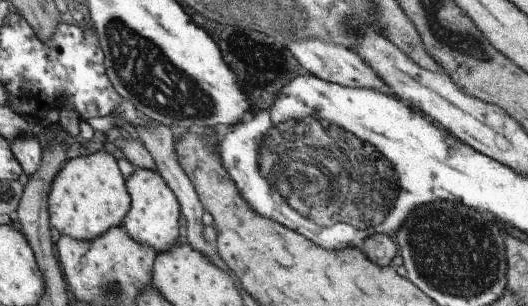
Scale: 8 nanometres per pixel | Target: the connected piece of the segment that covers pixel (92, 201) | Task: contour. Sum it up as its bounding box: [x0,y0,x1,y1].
[48,151,131,240]

